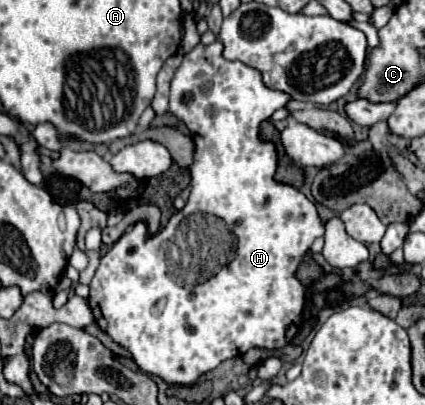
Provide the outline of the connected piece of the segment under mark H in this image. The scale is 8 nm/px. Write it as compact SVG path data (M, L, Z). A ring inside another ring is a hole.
M219 40L209 46L197 44L185 54L171 80L169 110L187 124L195 142L195 164L191 166L191 196L187 206L181 212L175 212L167 226L155 236L149 236L143 222L131 226L103 256L101 266L89 284L89 304L97 324L133 354L135 364L145 374L159 376L163 382L179 386L195 384L205 372L233 356L243 356L251 348L279 350L295 338L305 304L305 288L295 272L313 240L325 232L315 204L297 188L275 182L275 144L259 140L259 124L277 108L283 108L289 96L265 88L259 72L253 68L223 60L221 50L223 46ZM205 266L215 266L215 276L205 280Z

